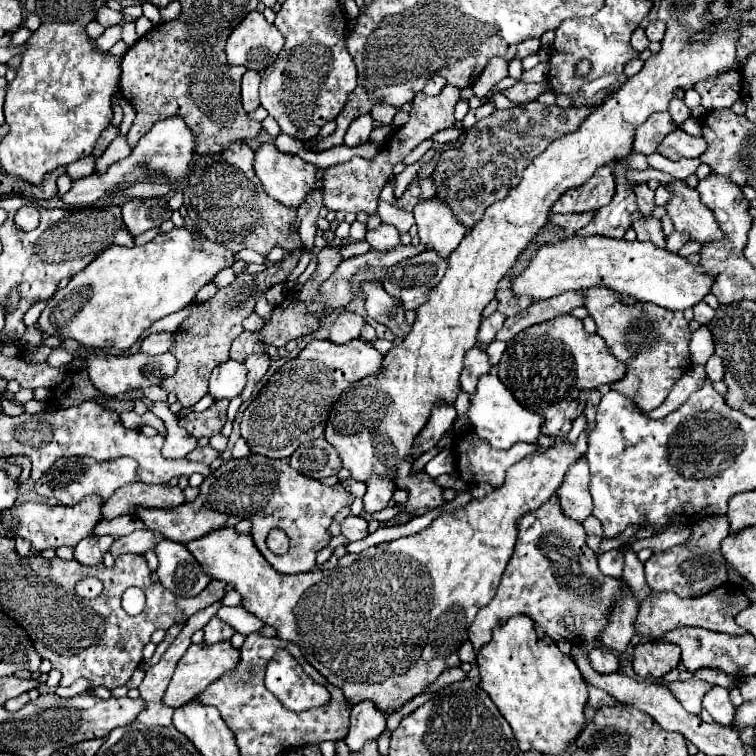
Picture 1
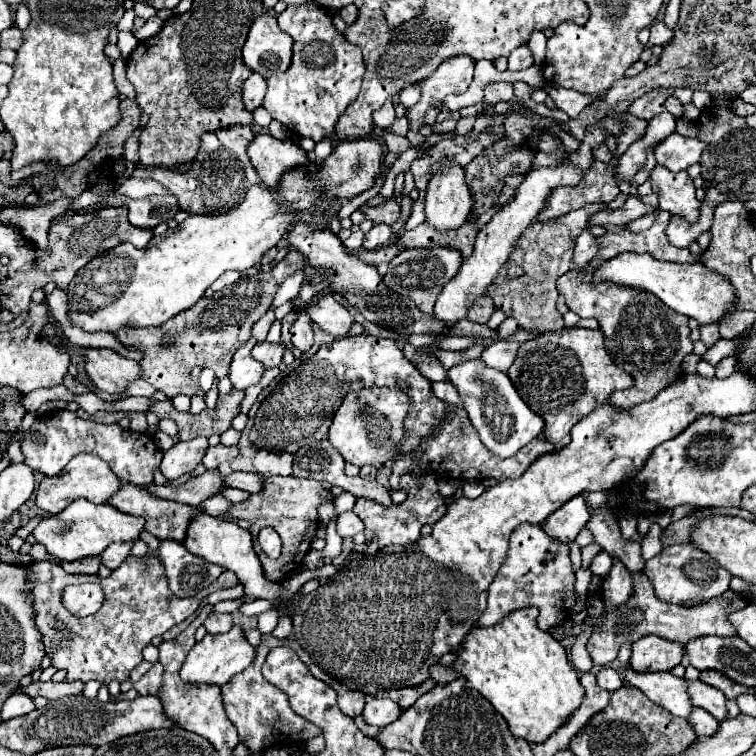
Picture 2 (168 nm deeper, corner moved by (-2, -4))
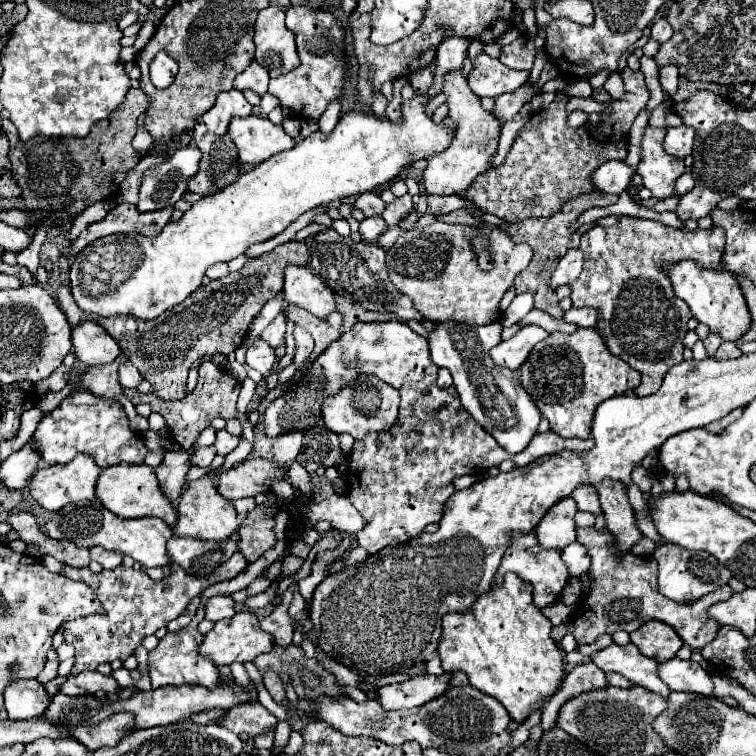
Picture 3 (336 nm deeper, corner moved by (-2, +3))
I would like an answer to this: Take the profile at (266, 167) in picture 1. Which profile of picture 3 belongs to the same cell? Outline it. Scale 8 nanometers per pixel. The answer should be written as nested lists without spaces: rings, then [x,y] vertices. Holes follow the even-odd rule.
[[[234,117],[228,125],[228,135],[236,143],[238,159],[248,165],[258,165],[274,153],[286,151],[296,141],[284,133],[282,125],[274,125],[268,117]]]

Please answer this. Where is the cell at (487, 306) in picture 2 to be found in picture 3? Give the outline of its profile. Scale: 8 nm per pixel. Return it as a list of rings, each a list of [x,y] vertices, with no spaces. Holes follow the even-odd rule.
[[[442,221],[422,229],[414,227],[404,231],[386,251],[386,267],[394,287],[412,299],[422,317],[434,323],[454,319],[470,325],[488,325],[502,295],[514,283],[514,277],[528,267],[530,259],[530,245],[514,243],[498,227],[486,227],[484,231],[478,231],[468,225],[450,225]],[[478,233],[488,237],[486,249],[494,261],[490,271],[482,271],[478,267],[478,255],[472,249],[472,241]]]

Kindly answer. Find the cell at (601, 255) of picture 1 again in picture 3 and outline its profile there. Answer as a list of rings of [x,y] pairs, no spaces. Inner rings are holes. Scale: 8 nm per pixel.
[[[694,261],[672,263],[666,267],[666,273],[672,279],[674,293],[688,303],[692,315],[700,323],[708,325],[712,329],[712,333],[718,333],[722,337],[722,341],[736,341],[750,329],[752,317],[746,307],[746,299],[742,295],[740,283],[736,281],[734,275],[730,275],[726,271],[702,269]]]

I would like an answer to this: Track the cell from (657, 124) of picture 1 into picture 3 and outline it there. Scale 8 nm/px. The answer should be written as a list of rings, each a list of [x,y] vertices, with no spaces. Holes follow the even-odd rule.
[[[606,161],[594,171],[594,187],[598,187],[600,193],[614,193],[620,195],[626,185],[630,183],[632,169],[624,161]]]

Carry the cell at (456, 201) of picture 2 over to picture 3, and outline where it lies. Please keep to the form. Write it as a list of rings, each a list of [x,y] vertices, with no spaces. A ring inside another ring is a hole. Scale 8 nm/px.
[[[448,71],[444,75],[442,93],[446,95],[446,103],[450,107],[448,119],[450,121],[454,119],[456,135],[454,135],[452,145],[446,151],[432,155],[428,159],[428,167],[422,175],[422,181],[424,181],[428,195],[458,195],[460,191],[466,191],[470,187],[476,175],[490,169],[492,159],[498,149],[498,137],[500,137],[502,125],[492,113],[488,113],[482,107],[480,97],[476,97],[470,91],[466,75],[462,71]]]

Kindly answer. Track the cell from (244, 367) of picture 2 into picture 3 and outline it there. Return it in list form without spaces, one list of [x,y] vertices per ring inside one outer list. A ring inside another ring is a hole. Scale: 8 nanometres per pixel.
[[[256,339],[246,351],[246,363],[262,375],[268,375],[276,363],[276,353],[270,345],[266,345],[266,341]]]

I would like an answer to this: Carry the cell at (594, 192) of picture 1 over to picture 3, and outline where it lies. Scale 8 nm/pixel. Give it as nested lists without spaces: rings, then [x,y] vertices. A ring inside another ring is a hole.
[[[626,67],[620,75],[624,81],[622,99],[612,99],[602,89],[594,89],[592,93],[594,101],[606,103],[612,109],[610,113],[600,113],[600,125],[584,123],[582,127],[570,127],[566,113],[566,103],[570,97],[556,93],[552,105],[548,109],[536,111],[520,129],[504,163],[478,175],[478,179],[474,179],[474,183],[464,193],[460,193],[460,197],[468,199],[476,209],[484,213],[492,213],[500,219],[506,219],[506,223],[514,223],[530,217],[550,217],[570,197],[592,192],[592,171],[608,159],[626,157],[628,141],[622,139],[622,135],[626,133],[622,133],[620,129],[632,127],[638,111],[648,103],[648,89],[644,85],[642,71],[632,71]]]

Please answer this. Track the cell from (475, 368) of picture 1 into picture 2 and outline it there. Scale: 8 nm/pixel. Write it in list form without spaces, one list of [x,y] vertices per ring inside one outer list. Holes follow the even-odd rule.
[[[496,340],[492,342],[484,352],[482,352],[482,362],[490,368],[496,368],[500,372],[506,372],[514,358],[516,358],[516,350],[518,350],[520,342],[504,342],[504,340]]]

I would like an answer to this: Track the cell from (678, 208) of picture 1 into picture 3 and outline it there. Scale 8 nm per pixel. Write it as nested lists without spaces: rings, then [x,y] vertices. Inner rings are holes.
[[[646,125],[644,135],[642,135],[642,141],[640,141],[642,155],[640,155],[640,163],[638,163],[638,175],[642,177],[644,187],[650,189],[652,195],[654,195],[656,199],[674,197],[674,195],[676,195],[676,191],[674,191],[674,183],[676,183],[676,179],[684,173],[684,163],[682,163],[682,159],[672,157],[672,155],[668,155],[668,153],[664,151],[664,147],[662,147],[664,135],[666,135],[666,129]]]

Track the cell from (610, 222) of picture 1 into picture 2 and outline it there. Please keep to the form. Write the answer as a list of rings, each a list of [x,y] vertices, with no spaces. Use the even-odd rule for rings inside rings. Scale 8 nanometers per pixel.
[[[582,230],[582,234],[576,238],[576,246],[574,246],[574,258],[572,262],[578,268],[584,268],[598,252],[598,238],[590,234],[590,230]]]

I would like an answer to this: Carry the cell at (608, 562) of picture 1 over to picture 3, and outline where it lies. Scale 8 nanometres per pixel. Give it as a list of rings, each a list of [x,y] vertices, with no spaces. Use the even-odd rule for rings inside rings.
[[[572,543],[562,551],[562,561],[568,565],[572,577],[582,577],[590,569],[590,557],[580,543]]]

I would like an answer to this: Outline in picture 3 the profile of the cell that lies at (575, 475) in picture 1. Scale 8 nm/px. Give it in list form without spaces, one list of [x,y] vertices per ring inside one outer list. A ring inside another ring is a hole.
[[[566,497],[560,499],[540,521],[536,527],[536,537],[538,543],[546,549],[564,549],[570,543],[576,541],[576,525],[574,525],[574,515],[578,507],[574,499]]]

